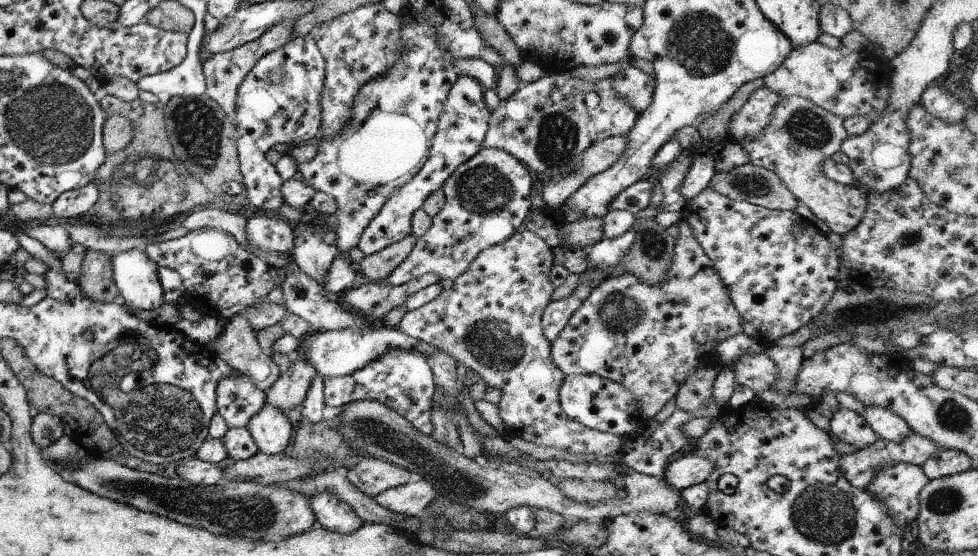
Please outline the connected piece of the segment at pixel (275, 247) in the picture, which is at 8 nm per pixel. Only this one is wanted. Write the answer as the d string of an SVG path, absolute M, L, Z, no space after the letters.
M249 213L248 224L246 224L246 238L248 244L260 252L282 252L289 253L294 248L294 224L276 219L273 216L258 216Z

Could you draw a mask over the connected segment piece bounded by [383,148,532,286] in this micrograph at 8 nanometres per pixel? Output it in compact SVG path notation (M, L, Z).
M481 148L470 160L464 161L460 166L456 167L456 170L448 177L448 180L444 183L444 186L441 188L445 194L445 203L444 208L433 216L432 226L428 228L428 232L424 233L424 236L420 236L417 238L416 244L410 252L410 256L398 266L398 268L394 268L392 274L388 274L388 278L386 278L383 282L386 284L392 284L392 286L402 286L407 282L410 282L412 279L420 278L420 276L424 276L424 274L428 274L428 272L436 272L436 276L438 276L439 280L446 280L446 278L450 278L450 280L454 281L460 274L464 274L466 270L468 270L468 266L472 264L472 260L482 252L482 250L486 250L486 248L492 248L492 246L496 246L500 243L503 243L505 240L508 240L509 237L514 236L516 232L518 232L518 228L524 224L528 220L531 215L531 206L532 200L530 199L530 194L532 194L532 176L530 176L530 172L528 171L528 167L525 164L522 164L518 158L514 158L511 154L504 152L503 150L496 148Z

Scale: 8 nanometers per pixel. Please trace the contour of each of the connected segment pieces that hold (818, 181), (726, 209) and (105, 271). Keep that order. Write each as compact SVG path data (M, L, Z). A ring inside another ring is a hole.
M789 96L780 99L774 107L770 124L756 140L739 142L748 154L750 163L778 174L778 178L788 186L800 204L806 205L831 232L840 235L848 234L861 223L869 205L868 196L860 189L838 184L822 172L824 162L841 150L841 144L848 137L844 120L842 116L824 110L812 100Z
M707 187L684 204L681 216L688 222L694 238L712 260L714 270L728 288L730 300L744 320L744 333L761 344L764 350L774 345L774 340L794 334L796 330L810 324L832 300L839 287L837 283L841 260L836 250L832 248L827 235L800 214L732 200Z
M87 249L77 282L86 298L106 303L120 299L112 272L112 257L112 253Z

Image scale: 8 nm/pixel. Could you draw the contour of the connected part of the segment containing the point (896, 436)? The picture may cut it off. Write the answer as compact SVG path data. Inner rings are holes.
M868 405L864 407L862 416L880 439L894 444L900 444L912 432L906 421L888 408Z

